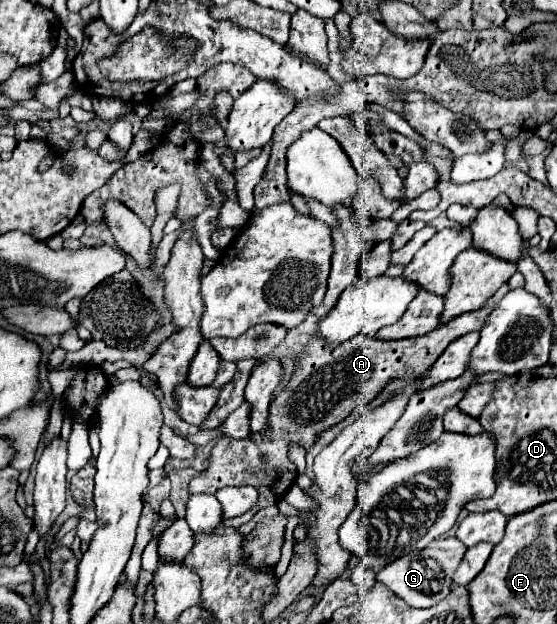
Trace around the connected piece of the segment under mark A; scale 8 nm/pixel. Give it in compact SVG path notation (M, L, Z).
M487 304L481 310L461 314L453 318L453 322L437 326L421 338L403 338L401 342L381 342L379 338L357 334L349 342L329 350L329 346L321 346L321 342L313 338L309 346L305 346L305 354L301 354L297 360L299 368L295 370L293 378L275 394L271 402L267 438L261 434L253 434L245 440L221 436L213 448L207 470L191 480L191 494L215 494L225 486L255 486L261 492L261 506L251 508L243 516L225 520L225 526L247 524L259 508L275 504L295 482L297 468L287 458L289 442L299 442L307 448L321 430L341 422L353 408L371 402L389 380L405 376L409 368L413 370L411 376L425 372L425 368L429 368L455 338L469 332L479 332L491 310L493 306Z

